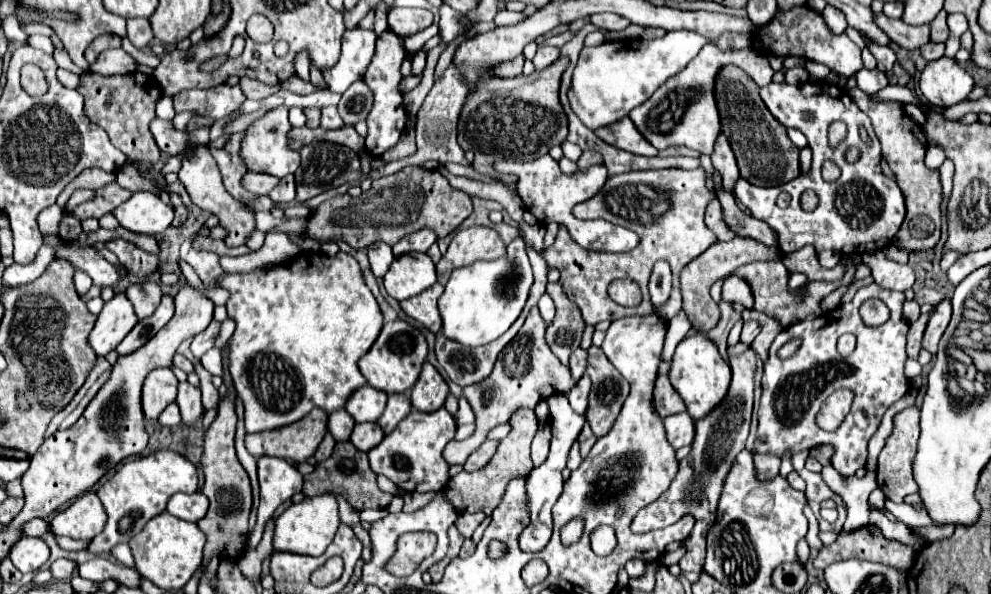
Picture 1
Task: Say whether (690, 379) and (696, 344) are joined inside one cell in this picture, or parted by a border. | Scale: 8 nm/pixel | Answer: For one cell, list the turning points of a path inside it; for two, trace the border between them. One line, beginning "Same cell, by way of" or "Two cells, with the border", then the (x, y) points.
Same cell, by way of (690, 355)

